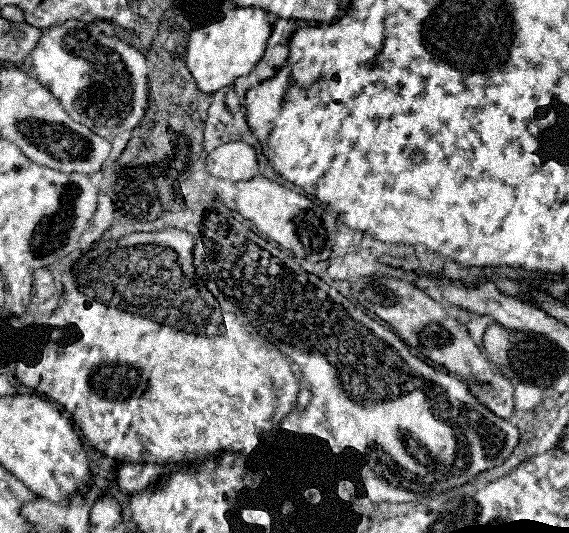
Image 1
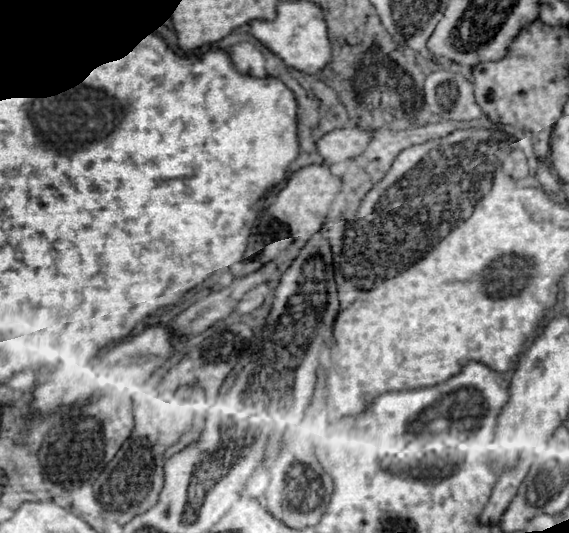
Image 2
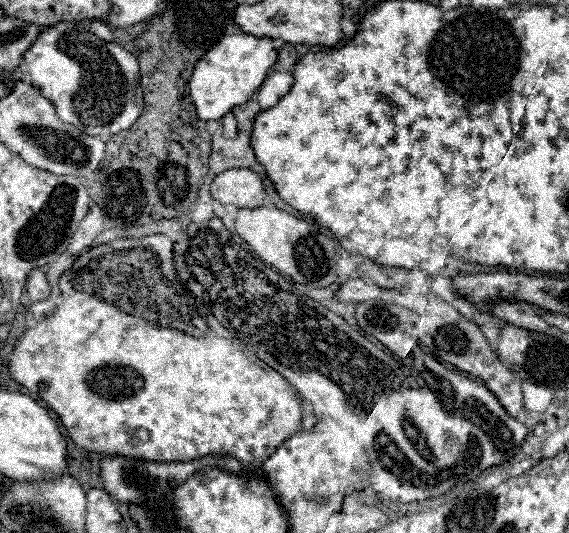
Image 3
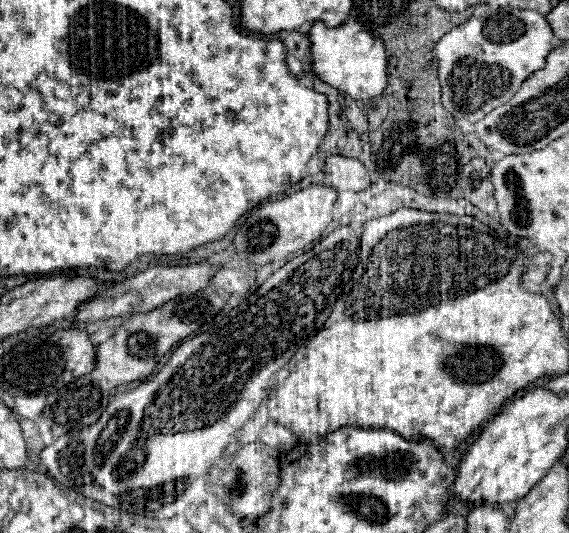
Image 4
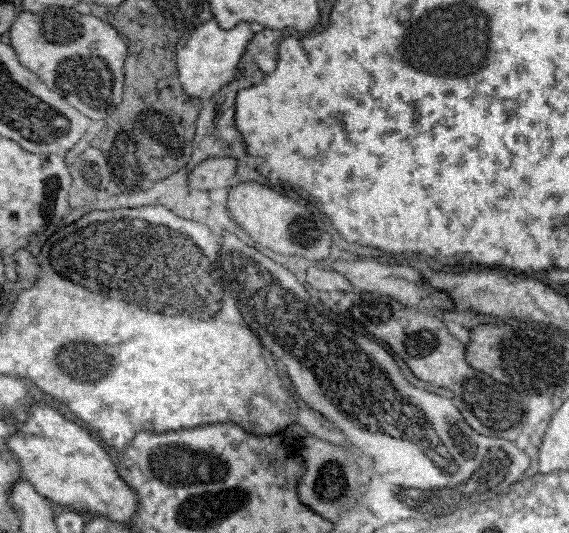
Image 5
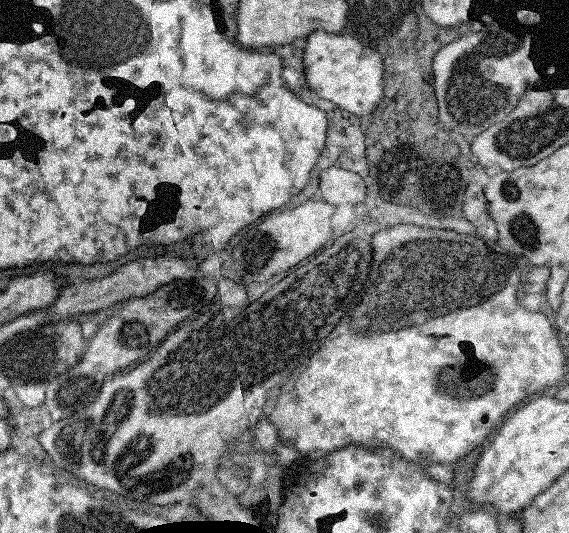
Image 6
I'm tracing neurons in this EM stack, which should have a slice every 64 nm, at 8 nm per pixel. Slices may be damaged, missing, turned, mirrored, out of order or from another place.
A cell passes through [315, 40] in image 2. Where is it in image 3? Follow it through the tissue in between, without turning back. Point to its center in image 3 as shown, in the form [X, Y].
[229, 74]

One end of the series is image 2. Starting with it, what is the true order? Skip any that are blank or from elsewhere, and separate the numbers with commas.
2, 5, 4, 6, 1, 3

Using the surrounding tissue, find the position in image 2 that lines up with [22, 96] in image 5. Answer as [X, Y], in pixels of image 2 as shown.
[478, 1]

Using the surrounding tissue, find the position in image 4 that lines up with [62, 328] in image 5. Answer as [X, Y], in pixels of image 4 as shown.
[506, 328]

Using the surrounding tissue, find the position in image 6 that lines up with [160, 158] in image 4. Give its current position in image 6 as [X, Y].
[158, 145]

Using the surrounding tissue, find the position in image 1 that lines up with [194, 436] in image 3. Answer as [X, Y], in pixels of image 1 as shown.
[205, 437]

